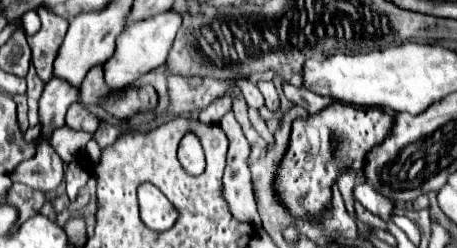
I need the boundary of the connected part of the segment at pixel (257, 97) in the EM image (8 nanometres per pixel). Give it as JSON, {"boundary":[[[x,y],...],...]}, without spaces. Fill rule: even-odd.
{"boundary":[[[235,76],[233,80],[239,80],[241,94],[243,94],[243,98],[247,100],[249,106],[253,106],[253,108],[261,108],[261,106],[263,106],[263,96],[261,96],[259,88],[257,88],[247,76]]]}

